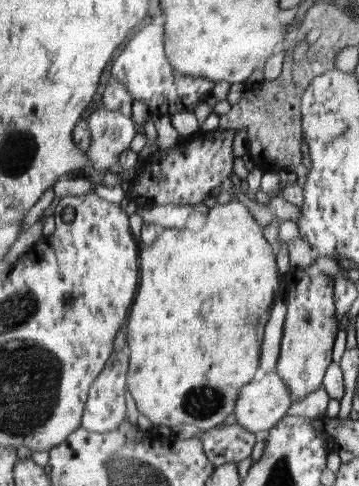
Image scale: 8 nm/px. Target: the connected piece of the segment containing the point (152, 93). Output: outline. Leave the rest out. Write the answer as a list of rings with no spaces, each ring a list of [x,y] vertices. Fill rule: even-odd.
[[[149,22],[139,28],[125,49],[117,55],[117,61],[113,62],[111,77],[117,78],[123,83],[135,100],[143,100],[147,104],[152,115],[172,117],[177,111],[191,111],[195,104],[208,100],[214,83],[205,78],[194,78],[173,72],[173,66],[169,64],[164,47],[165,28],[163,24]]]

